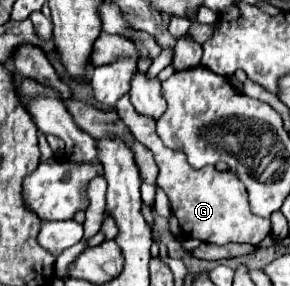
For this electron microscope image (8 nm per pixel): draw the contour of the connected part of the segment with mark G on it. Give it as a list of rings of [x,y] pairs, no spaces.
[[[124,94],[116,102],[116,112],[122,118],[122,122],[130,128],[134,138],[154,154],[154,160],[160,168],[156,184],[168,194],[172,214],[178,218],[182,234],[186,238],[198,238],[202,242],[210,242],[210,244],[218,244],[218,246],[230,244],[230,242],[258,246],[270,234],[270,220],[252,214],[248,196],[246,196],[246,188],[234,172],[230,172],[230,170],[218,172],[214,166],[204,166],[202,170],[190,168],[184,152],[166,148],[164,142],[158,138],[156,122],[152,118],[138,114],[132,108],[128,94]]]

